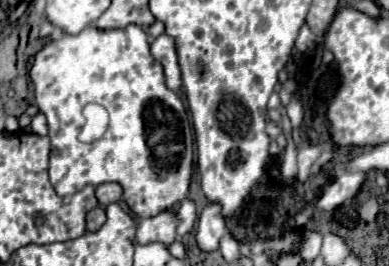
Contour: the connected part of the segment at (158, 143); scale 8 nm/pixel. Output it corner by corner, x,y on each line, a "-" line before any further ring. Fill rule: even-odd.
89,25
87,29
83,29
79,35
69,35
69,33
61,33
57,39
51,39
47,41
35,55
35,63
29,71
29,77
31,77
31,83
33,83
33,89
35,89
35,103
37,107
41,109
41,113
47,117
47,125
49,125
49,139
51,139
51,157
49,157
49,179
51,179
51,185
55,187
55,191
59,195
73,195
77,193
79,189
83,189
85,185
101,185
101,183
107,183
107,181
117,181
121,187
123,187
123,199
125,203
129,205
129,209
139,217
139,219
149,219
149,217
155,217
163,211
173,211
175,217
177,217
177,235
185,235
193,229
195,221
197,221
197,209
195,209
195,203
191,201
189,197
189,183
191,183
191,173
193,173
193,131
191,131
191,123
189,123
189,117
187,117
187,111
185,111
185,105
183,101
179,99
179,95
175,91
171,91
167,85
165,85
165,75
163,75
163,69
161,69
161,63
153,59
151,51
149,51
149,39
147,39
147,33
141,25
127,25
123,29
99,29
99,27
93,27
-
87,103
99,103
103,105
107,111
109,111
109,127
103,135
103,139
97,139
93,143
81,143
79,141
79,133
81,133
81,127
85,123
85,117
83,117
83,107

